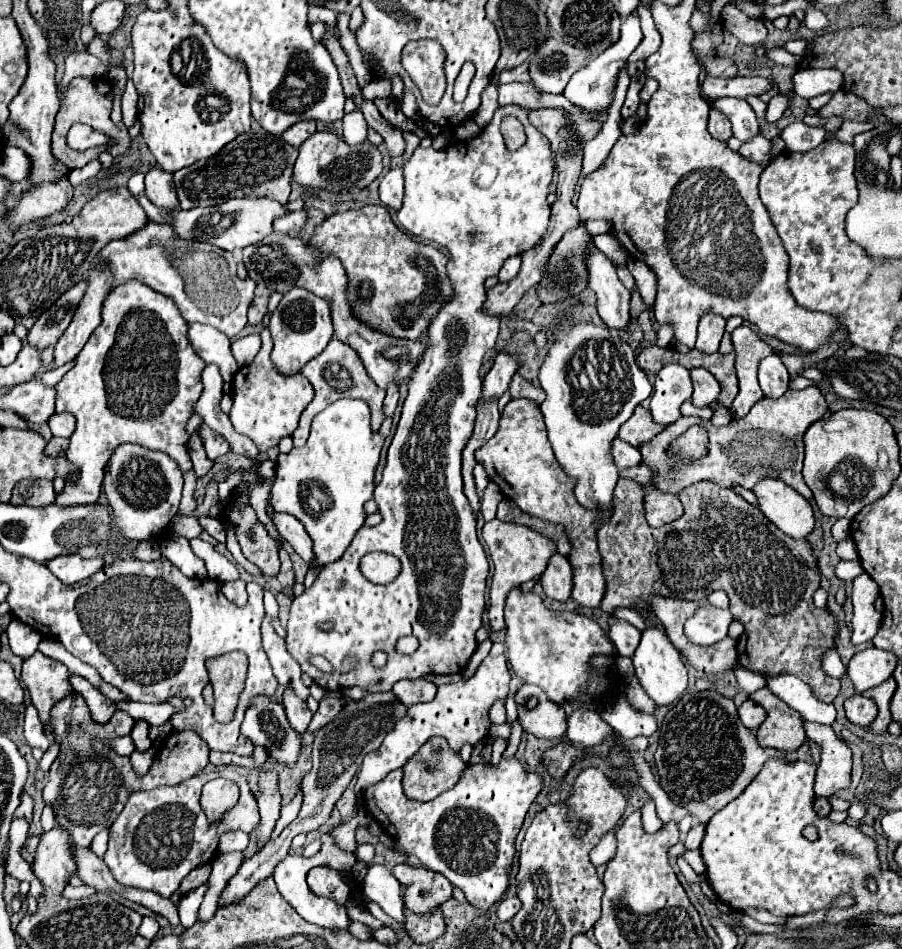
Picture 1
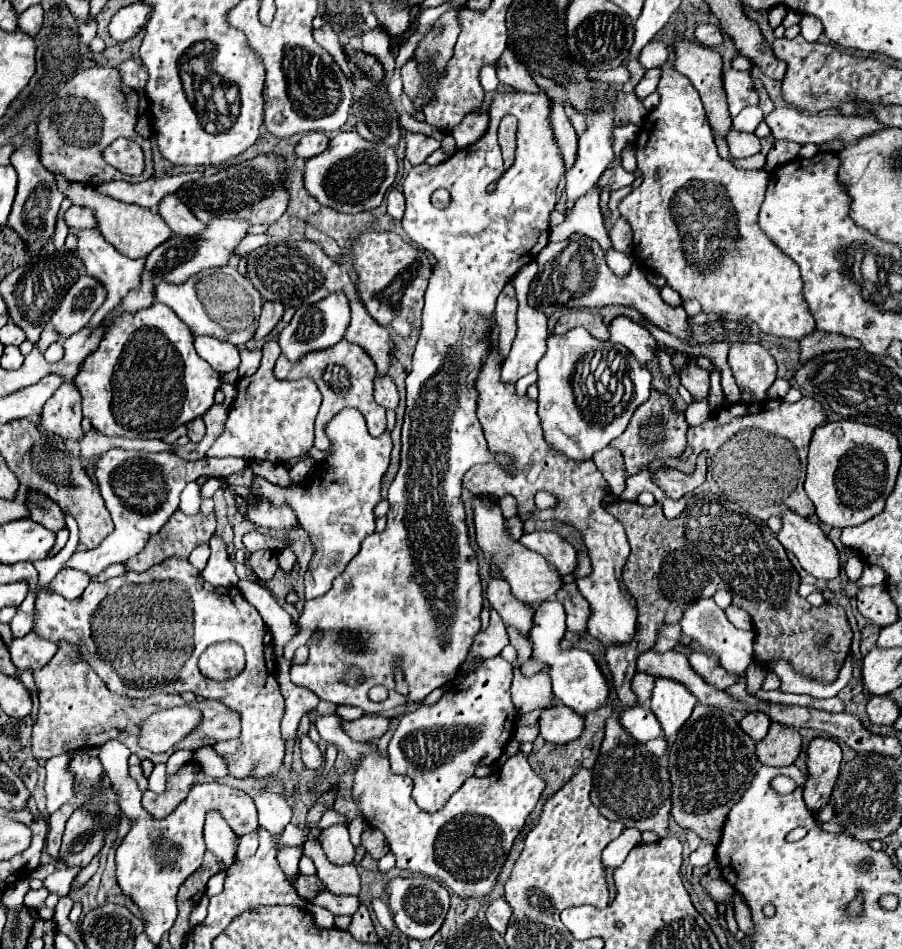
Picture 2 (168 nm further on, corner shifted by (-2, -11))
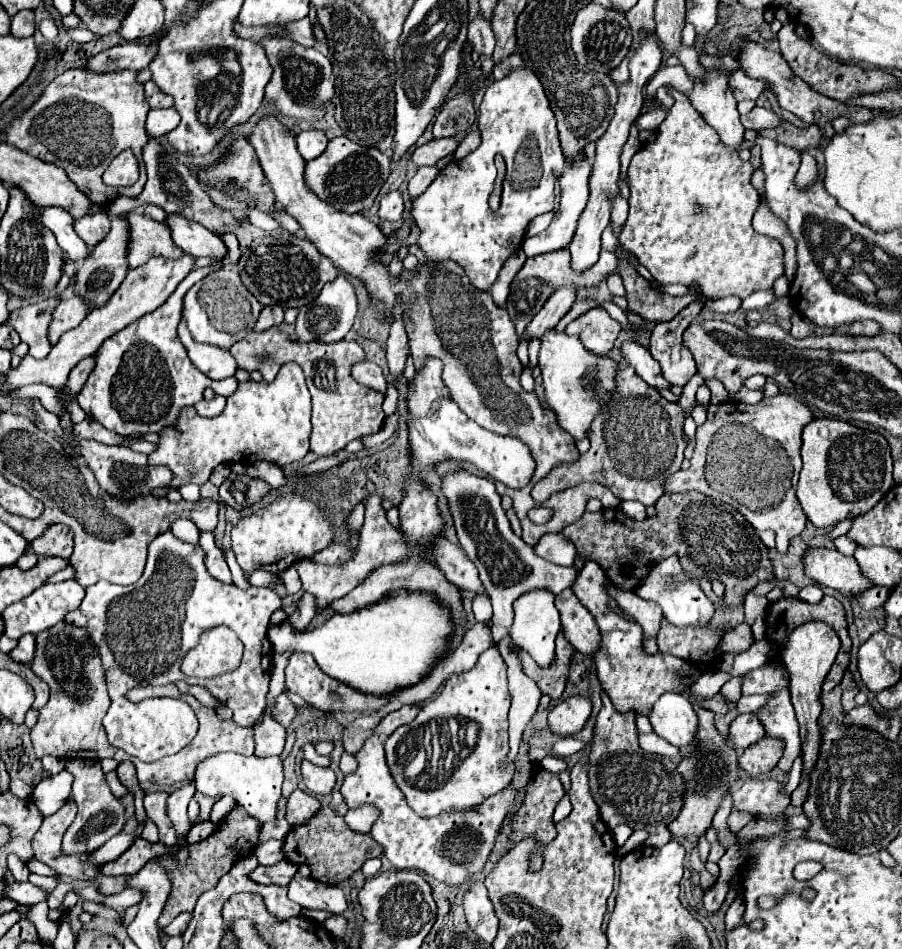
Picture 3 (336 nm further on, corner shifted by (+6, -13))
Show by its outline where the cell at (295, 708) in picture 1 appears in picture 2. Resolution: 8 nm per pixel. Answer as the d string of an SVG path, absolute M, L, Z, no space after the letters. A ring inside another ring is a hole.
M308 733L302 735L298 741L300 741L300 751L302 751L304 765L308 769L320 769L320 765L322 765L322 753L320 753L318 745L308 737Z

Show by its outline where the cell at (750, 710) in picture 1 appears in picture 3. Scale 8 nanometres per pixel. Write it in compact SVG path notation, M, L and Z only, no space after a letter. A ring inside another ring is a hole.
M748 713L748 715L738 715L732 725L730 725L730 735L728 739L732 741L732 745L738 749L746 749L750 745L754 745L756 741L760 741L764 737L764 727L760 725L760 721Z

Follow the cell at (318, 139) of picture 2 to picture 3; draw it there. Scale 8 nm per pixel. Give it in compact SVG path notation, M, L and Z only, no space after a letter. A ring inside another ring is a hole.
M318 129L302 131L296 137L296 141L298 141L298 151L300 151L300 155L306 161L312 161L318 155L322 155L324 149L326 149L326 145L328 145L328 137L324 135L324 131L318 131Z

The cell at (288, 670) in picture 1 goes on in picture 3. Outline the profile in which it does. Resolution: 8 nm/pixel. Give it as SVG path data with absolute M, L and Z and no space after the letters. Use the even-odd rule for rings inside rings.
M372 735L364 747L356 753L358 769L352 775L346 775L342 785L344 801L350 809L362 807L364 803L372 803L380 809L380 817L374 823L370 835L376 843L382 845L384 855L396 869L412 869L422 871L438 881L448 885L462 885L472 875L482 871L494 841L498 837L500 825L508 815L516 793L506 787L500 793L488 797L478 809L466 813L446 813L440 817L416 817L416 813L408 807L402 791L396 787L386 759L384 759L384 745L378 735Z

